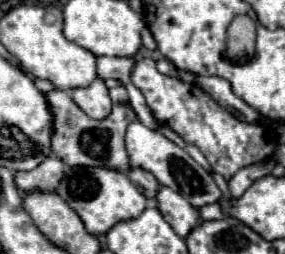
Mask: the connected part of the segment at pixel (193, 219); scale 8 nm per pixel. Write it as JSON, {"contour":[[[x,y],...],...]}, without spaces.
{"contour":[[[163,186],[159,190],[157,206],[181,238],[187,238],[189,232],[199,224],[199,210],[193,208],[187,200],[183,200],[183,196],[179,196],[177,192],[171,192],[171,188]]]}

